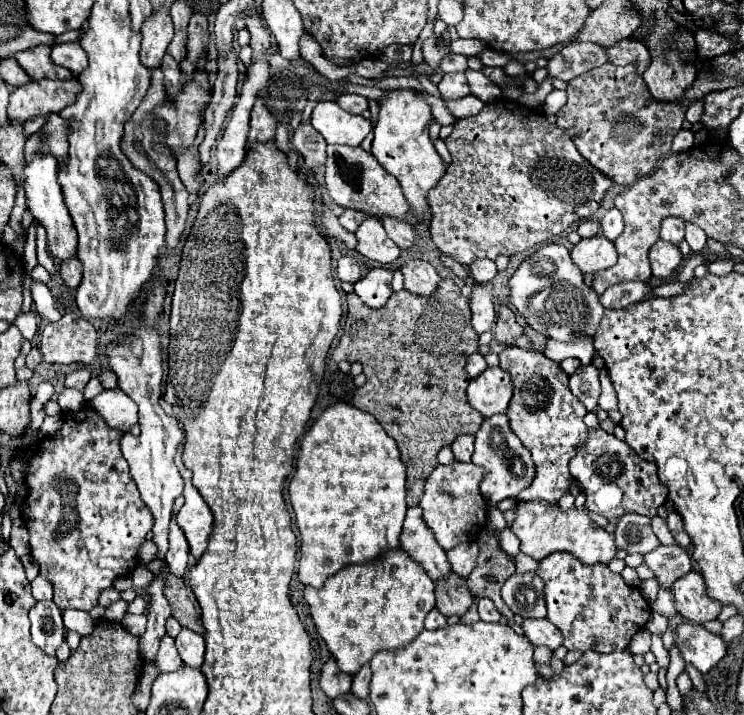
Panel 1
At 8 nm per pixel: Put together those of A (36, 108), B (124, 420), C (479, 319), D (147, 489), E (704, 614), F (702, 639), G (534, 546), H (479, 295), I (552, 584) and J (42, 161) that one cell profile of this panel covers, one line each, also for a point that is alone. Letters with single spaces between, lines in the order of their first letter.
A
B
C H
D
E
F
G
I
J

